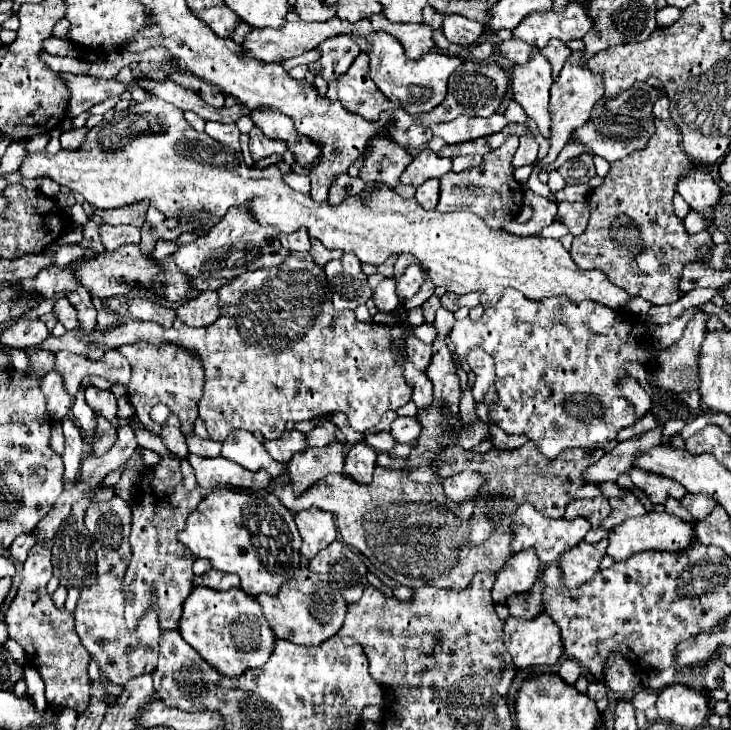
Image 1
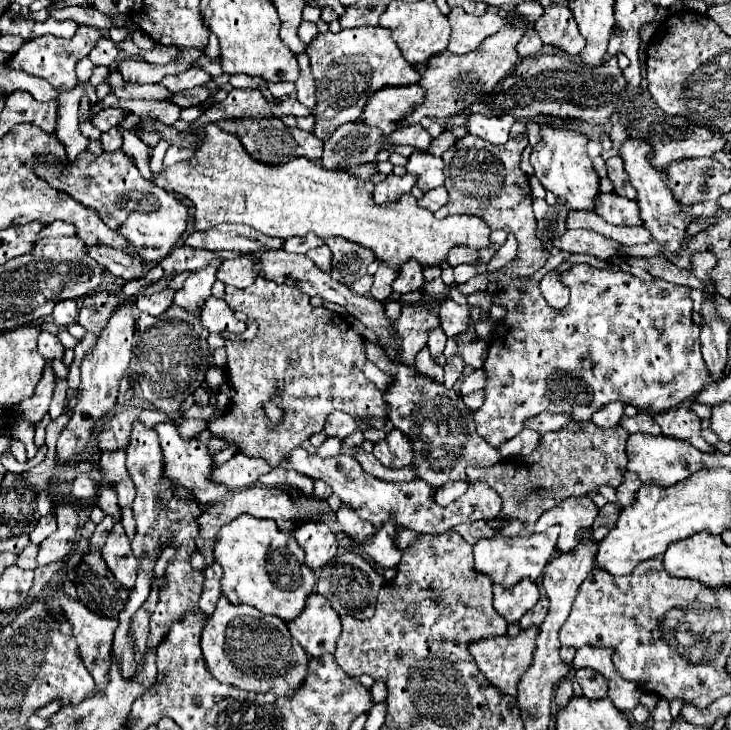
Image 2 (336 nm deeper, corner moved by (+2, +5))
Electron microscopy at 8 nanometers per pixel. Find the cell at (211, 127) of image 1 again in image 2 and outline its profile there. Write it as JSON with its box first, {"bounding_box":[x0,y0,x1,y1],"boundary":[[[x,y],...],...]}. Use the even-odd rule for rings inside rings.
{"bounding_box":[92,93,182,125],"boundary":[[[108,93],[106,99],[96,103],[96,107],[92,109],[92,115],[106,105],[126,109],[128,113],[136,113],[140,117],[160,119],[164,125],[174,125],[180,119],[180,111],[182,111],[182,107],[178,107],[176,103],[170,105],[170,101],[122,101],[122,99],[116,99],[112,93]]]}

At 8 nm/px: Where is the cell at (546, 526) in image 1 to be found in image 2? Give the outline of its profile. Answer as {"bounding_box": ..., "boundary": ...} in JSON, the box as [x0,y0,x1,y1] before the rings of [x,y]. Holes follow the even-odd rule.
{"bounding_box":[474,525,560,587],"boundary":[[[554,525],[554,527],[546,529],[544,533],[532,533],[528,537],[496,535],[496,537],[490,537],[490,539],[482,539],[474,545],[476,571],[490,575],[494,583],[502,583],[504,587],[510,587],[524,577],[528,577],[530,581],[536,581],[542,575],[542,569],[552,559],[554,551],[556,551],[558,533],[560,533],[560,529],[558,529],[558,525]]]}

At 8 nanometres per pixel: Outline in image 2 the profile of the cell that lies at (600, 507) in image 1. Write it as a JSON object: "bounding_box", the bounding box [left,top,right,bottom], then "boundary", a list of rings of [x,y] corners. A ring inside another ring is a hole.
{"bounding_box":[536,497,598,553],"boundary":[[[568,497],[560,505],[542,513],[536,521],[536,531],[544,531],[550,525],[560,523],[562,531],[558,537],[558,551],[566,553],[576,545],[576,533],[580,527],[590,527],[598,515],[598,507],[590,497]]]}

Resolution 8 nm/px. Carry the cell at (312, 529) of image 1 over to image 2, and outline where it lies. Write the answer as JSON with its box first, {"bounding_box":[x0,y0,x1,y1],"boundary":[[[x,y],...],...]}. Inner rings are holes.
{"bounding_box":[294,523,336,571],"boundary":[[[306,523],[294,531],[294,537],[306,553],[306,565],[314,571],[336,555],[336,535],[326,523]]]}

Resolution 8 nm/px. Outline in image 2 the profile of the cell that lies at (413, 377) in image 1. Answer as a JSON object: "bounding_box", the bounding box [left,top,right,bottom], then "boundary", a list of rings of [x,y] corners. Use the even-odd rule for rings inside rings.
{"bounding_box":[392,259,424,295],"boundary":[[[410,259],[406,265],[402,265],[398,277],[394,279],[394,285],[392,285],[392,291],[396,295],[406,295],[410,291],[416,291],[420,289],[424,283],[422,279],[422,267],[418,265],[416,259]]]}

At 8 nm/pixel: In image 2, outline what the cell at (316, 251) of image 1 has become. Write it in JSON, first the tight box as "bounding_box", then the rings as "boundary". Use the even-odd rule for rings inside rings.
{"bounding_box":[306,245,332,273],"boundary":[[[320,245],[318,249],[310,249],[310,253],[306,253],[306,255],[314,261],[314,265],[318,265],[322,271],[330,273],[330,257],[332,257],[332,253],[330,253],[330,249],[326,245]]]}

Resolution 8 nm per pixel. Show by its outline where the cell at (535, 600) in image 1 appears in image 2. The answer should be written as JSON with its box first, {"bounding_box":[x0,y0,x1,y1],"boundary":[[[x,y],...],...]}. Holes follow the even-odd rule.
{"bounding_box":[520,597,546,627],"boundary":[[[542,597],[538,601],[538,605],[534,605],[534,609],[530,609],[530,613],[526,613],[520,619],[520,627],[530,627],[530,625],[540,625],[546,619],[546,597]]]}

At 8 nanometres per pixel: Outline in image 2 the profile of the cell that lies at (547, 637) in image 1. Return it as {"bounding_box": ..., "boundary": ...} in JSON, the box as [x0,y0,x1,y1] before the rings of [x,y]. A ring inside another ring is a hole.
{"bounding_box":[470,627,538,695],"boundary":[[[528,627],[528,629],[522,629],[520,635],[516,635],[516,637],[502,635],[502,637],[480,639],[470,645],[470,653],[472,653],[474,661],[478,663],[480,671],[488,677],[488,681],[492,685],[496,685],[502,693],[516,695],[518,681],[520,681],[522,673],[530,667],[530,661],[534,655],[534,645],[536,645],[536,635],[538,635],[538,627]]]}

